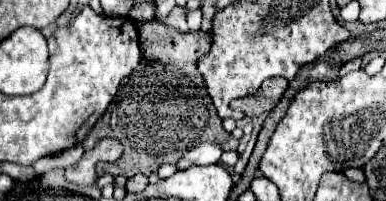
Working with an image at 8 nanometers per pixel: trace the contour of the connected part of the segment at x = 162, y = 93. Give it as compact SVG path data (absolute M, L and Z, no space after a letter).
M149 21L141 27L139 45L143 47L143 63L121 81L117 97L81 141L85 151L101 137L115 137L125 145L125 153L115 163L97 165L97 175L151 175L163 163L177 163L187 149L201 143L217 143L223 151L235 151L237 143L225 137L225 129L219 125L219 115L205 89L203 77L197 71L197 61L211 47L211 31L181 33L165 23Z

